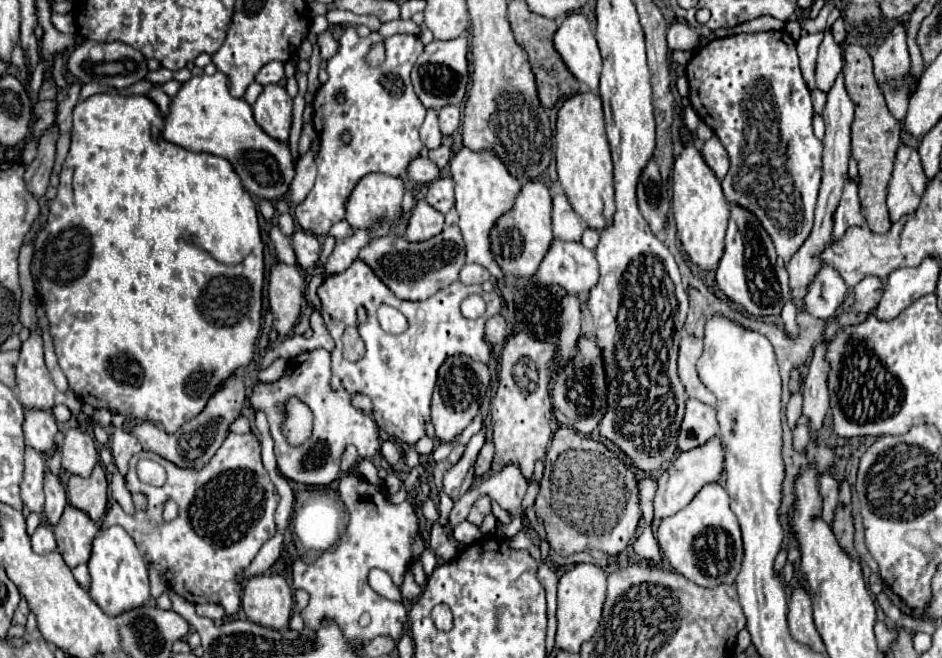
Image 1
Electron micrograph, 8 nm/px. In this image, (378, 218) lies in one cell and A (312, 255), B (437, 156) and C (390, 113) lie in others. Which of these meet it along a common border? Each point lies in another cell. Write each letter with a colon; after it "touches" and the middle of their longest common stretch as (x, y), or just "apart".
A: apart
B: apart
C: touches (360, 180)

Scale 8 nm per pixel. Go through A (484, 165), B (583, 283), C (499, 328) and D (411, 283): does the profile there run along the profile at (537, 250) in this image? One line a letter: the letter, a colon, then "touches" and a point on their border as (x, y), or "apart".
A: touches (494, 226)
B: touches (543, 258)
C: apart
D: apart

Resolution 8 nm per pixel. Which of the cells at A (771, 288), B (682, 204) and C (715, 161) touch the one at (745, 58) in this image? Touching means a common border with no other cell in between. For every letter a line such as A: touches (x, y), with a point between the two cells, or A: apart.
A: touches (763, 228)
B: touches (723, 194)
C: touches (726, 151)

